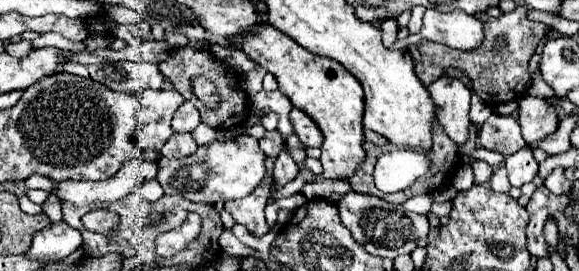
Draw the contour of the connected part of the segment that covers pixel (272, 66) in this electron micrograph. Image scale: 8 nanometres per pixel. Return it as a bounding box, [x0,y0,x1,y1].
[238,24,364,180]

